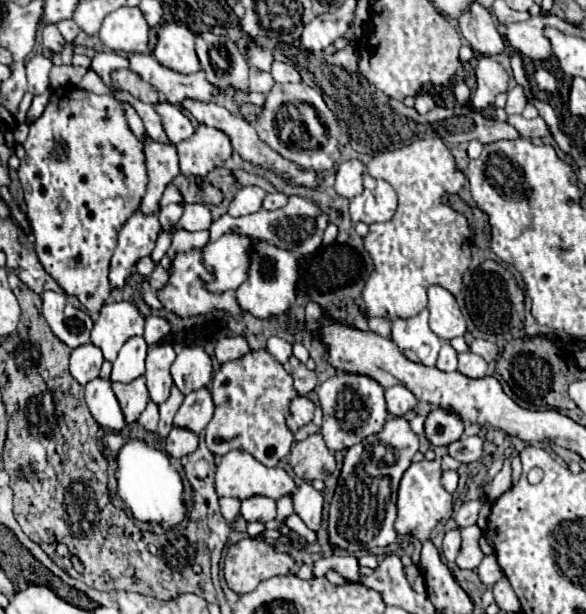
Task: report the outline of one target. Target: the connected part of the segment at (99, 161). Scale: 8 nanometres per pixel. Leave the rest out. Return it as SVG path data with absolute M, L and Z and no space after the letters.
M65 85L51 93L43 115L29 125L29 137L23 147L25 157L19 165L19 181L35 235L37 257L67 295L75 295L87 311L99 313L111 293L107 275L111 255L117 247L117 235L139 209L147 189L143 141L129 129L123 105L115 97Z

